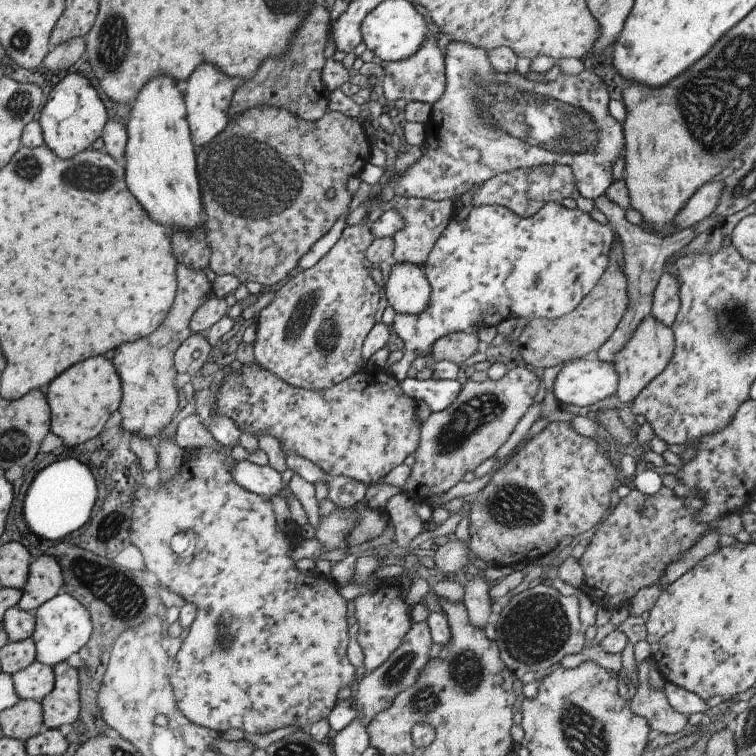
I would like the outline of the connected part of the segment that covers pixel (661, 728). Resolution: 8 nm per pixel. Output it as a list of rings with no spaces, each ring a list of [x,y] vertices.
[[[649,657],[640,663],[638,670],[640,670],[638,672],[638,680],[640,682],[637,684],[637,689],[632,689],[630,699],[628,700],[630,710],[635,715],[645,718],[654,734],[676,734],[676,732],[680,732],[687,724],[687,715],[674,710],[670,706],[669,700],[662,689],[658,690],[650,685]]]

